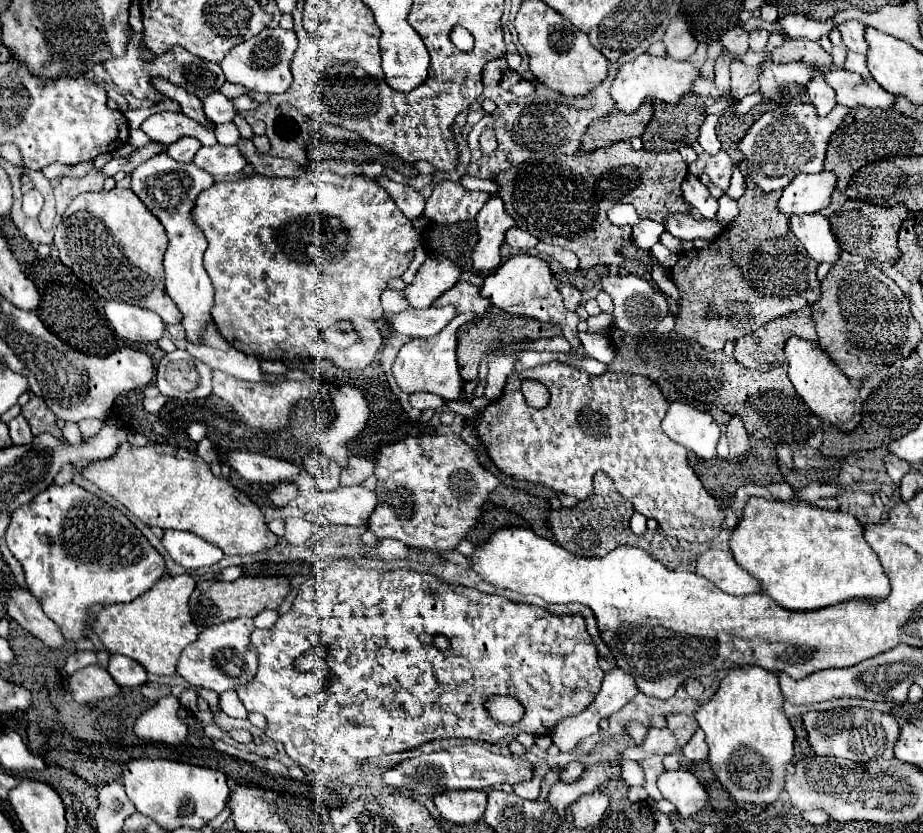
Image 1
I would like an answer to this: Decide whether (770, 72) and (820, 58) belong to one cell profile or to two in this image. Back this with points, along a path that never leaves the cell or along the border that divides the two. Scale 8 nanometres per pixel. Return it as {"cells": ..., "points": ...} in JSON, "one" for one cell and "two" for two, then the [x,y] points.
{"cells":"two","points":[[771,59],[772,62],[783,64],[794,61],[806,62],[807,64],[816,67],[817,70]]}

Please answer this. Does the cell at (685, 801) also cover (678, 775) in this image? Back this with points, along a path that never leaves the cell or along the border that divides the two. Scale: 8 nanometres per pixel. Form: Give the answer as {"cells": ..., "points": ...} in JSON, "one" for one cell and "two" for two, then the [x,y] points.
{"cells":"one","points":[[685,787]]}

